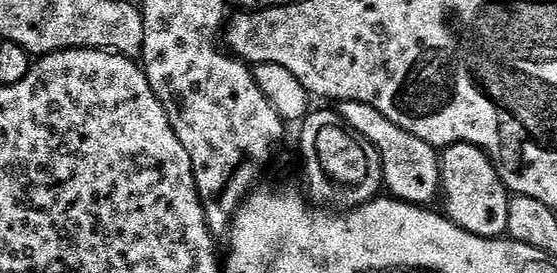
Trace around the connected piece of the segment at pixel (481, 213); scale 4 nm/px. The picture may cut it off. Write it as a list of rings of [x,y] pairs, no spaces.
[[[448,145],[441,153],[441,202],[445,215],[457,227],[478,237],[499,239],[509,223],[509,191],[495,165],[476,145]]]

